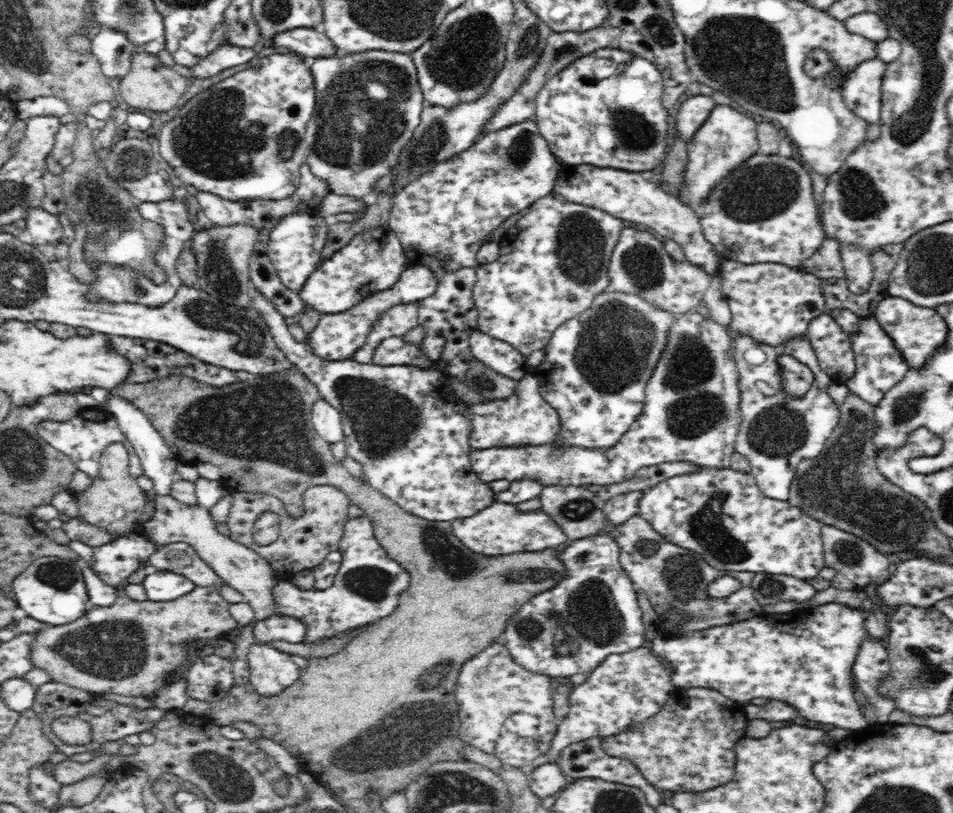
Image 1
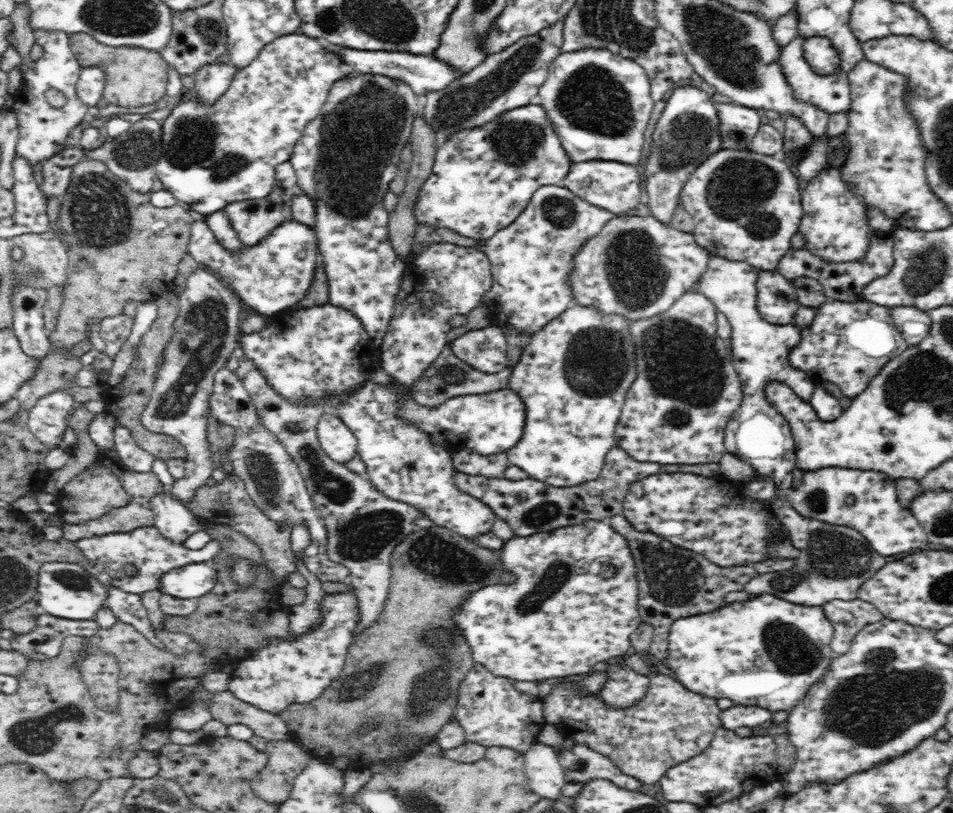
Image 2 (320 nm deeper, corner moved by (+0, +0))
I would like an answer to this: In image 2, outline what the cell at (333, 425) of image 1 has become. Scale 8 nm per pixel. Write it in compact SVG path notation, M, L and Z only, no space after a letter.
M331 411L320 416L317 437L322 450L336 462L346 464L359 456L357 438L344 421Z

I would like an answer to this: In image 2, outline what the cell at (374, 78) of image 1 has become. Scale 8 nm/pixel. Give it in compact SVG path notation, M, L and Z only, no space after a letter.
M357 74L354 78L348 78L348 80L338 80L331 86L328 101L324 104L320 115L306 124L303 135L298 139L298 142L296 142L292 156L290 156L288 160L296 172L297 182L303 194L314 201L316 216L312 230L316 235L317 251L321 256L323 270L326 273L329 284L329 303L333 304L333 306L348 310L360 320L362 325L364 325L364 329L366 329L366 333L368 333L369 345L374 349L380 348L383 343L384 335L388 330L390 319L395 311L394 298L396 294L398 294L398 288L400 288L400 282L402 282L402 272L404 272L406 263L405 259L398 257L398 255L394 253L394 249L392 249L392 245L390 245L387 227L389 212L386 210L384 204L384 195L389 191L390 182L392 182L397 175L388 174L388 172L392 172L390 166L398 166L398 162L401 162L398 160L398 158L400 158L400 150L402 150L404 144L410 140L414 114L420 112L417 100L417 95L410 89L408 84L384 75Z

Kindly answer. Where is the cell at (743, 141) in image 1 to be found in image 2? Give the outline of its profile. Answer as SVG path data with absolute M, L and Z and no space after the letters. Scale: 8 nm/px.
M718 104L722 148L749 148L761 127L758 109L734 104Z

